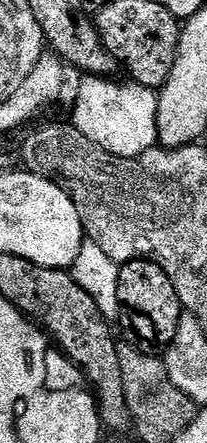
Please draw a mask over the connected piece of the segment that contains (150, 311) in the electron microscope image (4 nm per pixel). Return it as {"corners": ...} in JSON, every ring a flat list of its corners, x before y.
{"corners":[[137,260,126,262,119,267,120,279,116,282,116,298,124,305,125,314,120,318,124,329,123,341,136,347,143,354,159,355,172,345,178,332,182,307,174,284,157,262]]}

